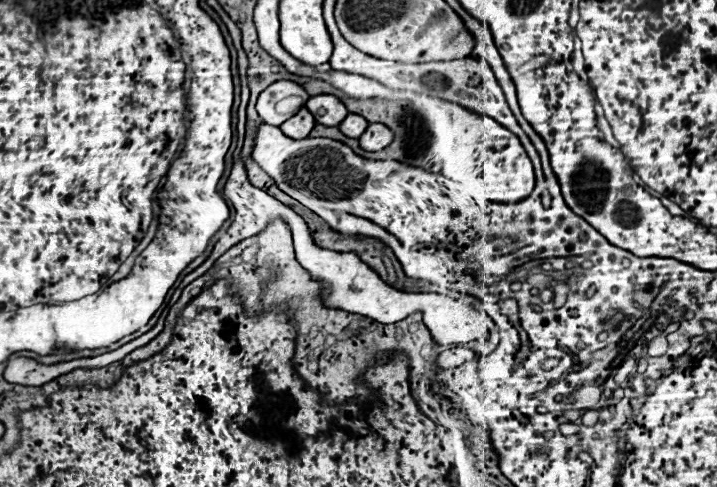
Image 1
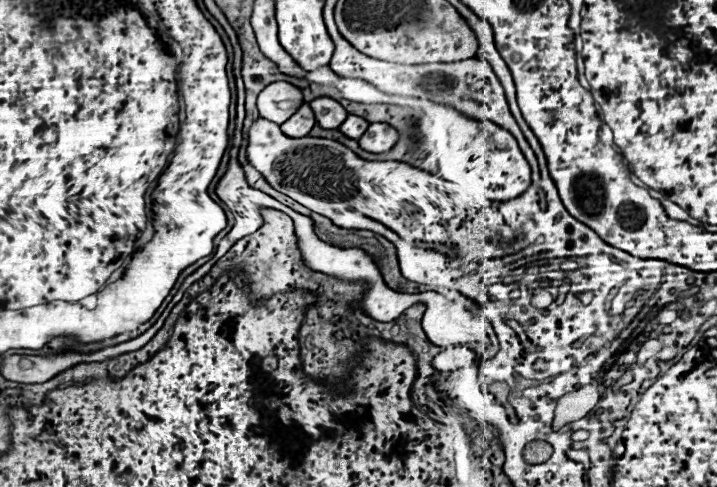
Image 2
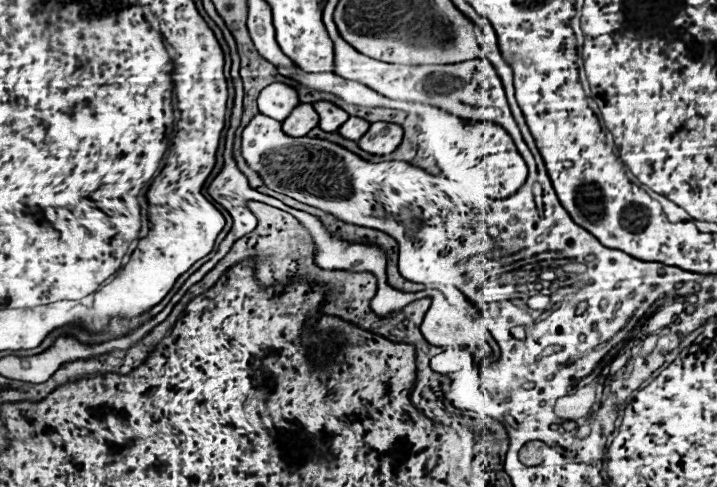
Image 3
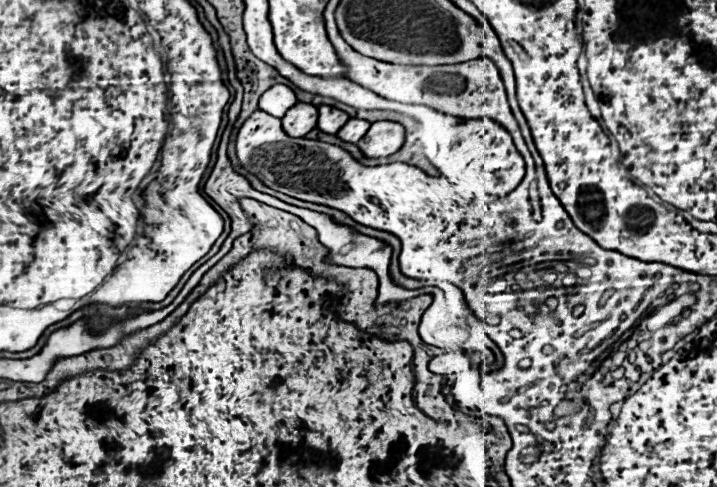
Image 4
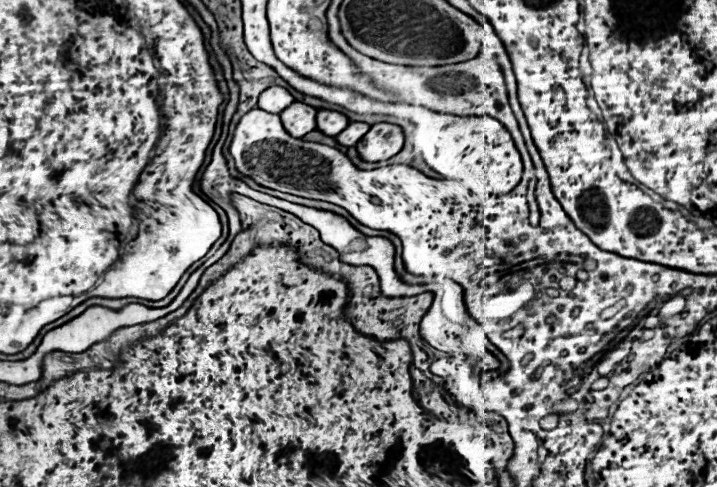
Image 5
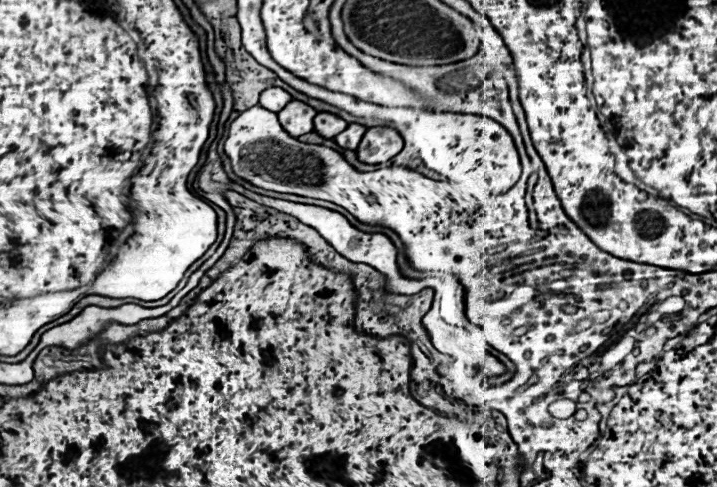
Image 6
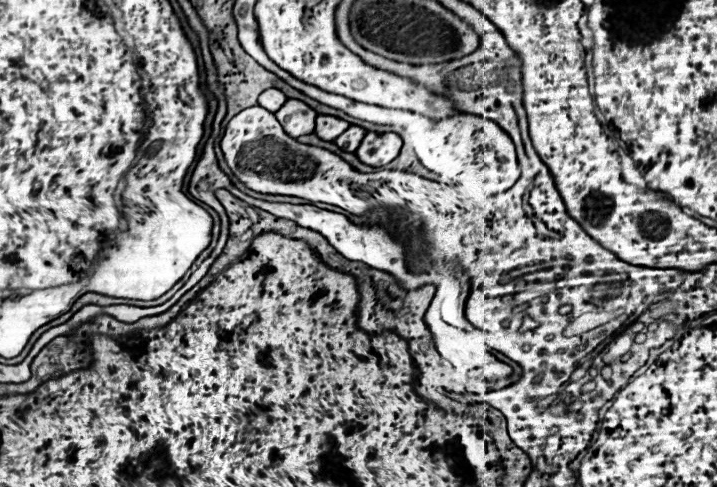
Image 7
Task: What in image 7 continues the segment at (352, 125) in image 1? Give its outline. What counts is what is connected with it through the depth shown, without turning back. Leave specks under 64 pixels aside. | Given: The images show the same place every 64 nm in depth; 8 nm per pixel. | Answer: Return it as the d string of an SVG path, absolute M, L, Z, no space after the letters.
M350 126L346 132L342 132L342 136L338 136L338 140L334 140L340 148L344 148L346 152L356 152L356 148L360 146L362 138L364 138L366 130L360 126Z

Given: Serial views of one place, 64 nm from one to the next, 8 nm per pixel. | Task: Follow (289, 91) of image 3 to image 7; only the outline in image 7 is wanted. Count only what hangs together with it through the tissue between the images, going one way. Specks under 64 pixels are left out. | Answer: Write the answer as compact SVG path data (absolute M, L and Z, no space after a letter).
M268 88L266 92L260 94L258 106L266 108L266 110L270 110L270 112L278 112L286 100L288 100L288 96L286 96L284 92L278 92L276 88Z

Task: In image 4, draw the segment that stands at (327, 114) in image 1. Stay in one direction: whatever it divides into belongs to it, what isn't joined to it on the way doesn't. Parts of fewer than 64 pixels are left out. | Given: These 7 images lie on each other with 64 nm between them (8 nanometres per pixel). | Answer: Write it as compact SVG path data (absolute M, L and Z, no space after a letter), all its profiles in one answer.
M318 106L318 128L326 134L336 134L346 122L350 116L346 116L346 112L334 108L334 106Z

